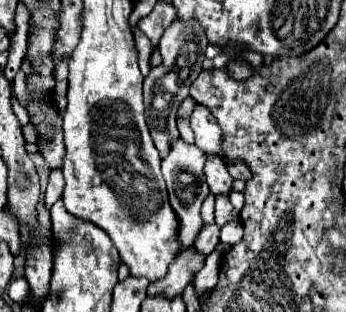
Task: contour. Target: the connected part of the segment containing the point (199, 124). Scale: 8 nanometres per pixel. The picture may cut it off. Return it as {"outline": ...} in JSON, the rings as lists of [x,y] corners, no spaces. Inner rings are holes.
{"outline":[[[196,103],[194,111],[190,115],[190,127],[192,127],[194,135],[196,135],[196,147],[200,147],[206,153],[222,155],[220,127],[218,127],[216,119],[212,117],[212,113],[208,113],[208,109],[204,109],[204,105]]]}

